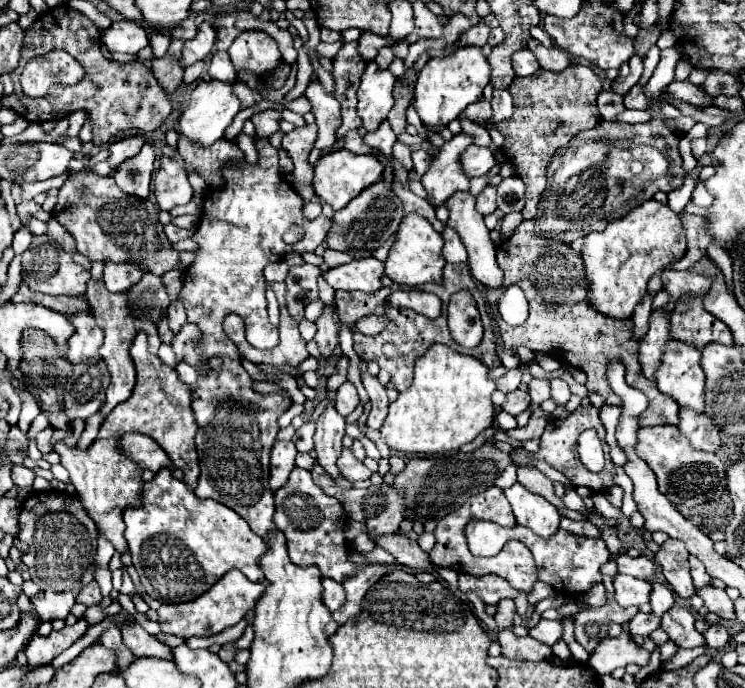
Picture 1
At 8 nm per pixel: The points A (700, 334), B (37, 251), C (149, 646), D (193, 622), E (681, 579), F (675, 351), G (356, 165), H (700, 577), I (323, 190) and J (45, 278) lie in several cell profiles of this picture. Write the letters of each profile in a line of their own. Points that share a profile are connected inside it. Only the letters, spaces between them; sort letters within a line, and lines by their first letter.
A
B J
C
D
E
F
G I
H

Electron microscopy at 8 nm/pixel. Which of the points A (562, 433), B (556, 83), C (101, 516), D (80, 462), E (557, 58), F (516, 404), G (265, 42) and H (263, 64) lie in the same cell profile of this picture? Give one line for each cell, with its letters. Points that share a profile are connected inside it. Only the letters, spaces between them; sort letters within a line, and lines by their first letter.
A
B
C D
E
F
G H

